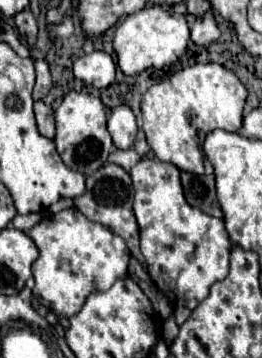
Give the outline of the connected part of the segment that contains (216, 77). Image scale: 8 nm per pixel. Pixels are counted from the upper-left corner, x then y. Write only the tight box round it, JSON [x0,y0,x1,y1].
[142,63,246,175]

